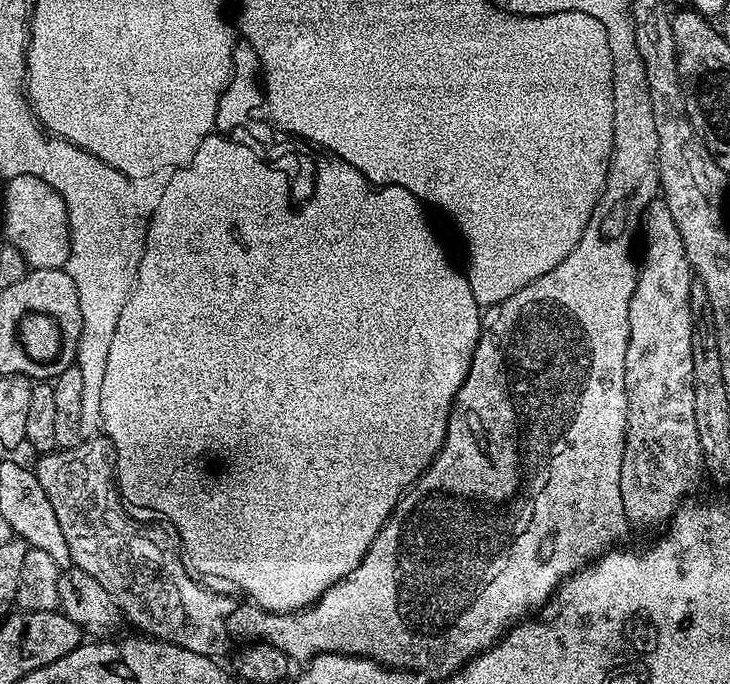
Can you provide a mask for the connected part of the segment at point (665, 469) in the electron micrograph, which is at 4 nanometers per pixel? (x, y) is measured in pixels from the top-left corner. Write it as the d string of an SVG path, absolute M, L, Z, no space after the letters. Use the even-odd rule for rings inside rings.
M654 198L644 208L642 217L642 244L644 240L644 260L639 261L636 289L630 298L630 338L626 346L626 434L624 435L624 461L622 462L622 506L624 517L629 525L637 524L640 528L652 528L655 524L667 525L672 515L679 510L682 502L689 499L688 491L702 480L704 459L702 446L698 442L698 426L694 426L694 358L692 357L692 304L690 290L694 283L694 273L686 258L686 246L682 246L682 234L678 234L678 226L674 226L674 218L670 215L670 206L666 206L663 198Z

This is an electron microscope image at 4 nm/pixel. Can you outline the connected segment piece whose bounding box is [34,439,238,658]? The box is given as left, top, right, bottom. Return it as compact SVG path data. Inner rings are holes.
M103 439L100 440L93 444L83 442L72 451L43 453L34 464L38 482L54 506L54 514L58 514L58 526L62 526L62 534L66 534L66 546L70 546L72 564L86 570L90 578L97 580L102 590L110 594L123 619L125 616L134 627L141 628L145 637L165 640L174 646L182 646L182 650L194 650L194 654L220 658L230 643L228 616L234 614L237 597L223 596L220 592L211 592L196 584L197 577L190 571L182 555L180 535L173 524L165 523L164 528L155 528L131 516L133 513L120 499L109 445Z

